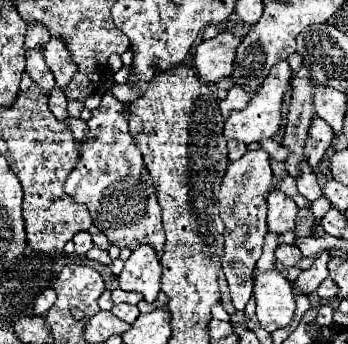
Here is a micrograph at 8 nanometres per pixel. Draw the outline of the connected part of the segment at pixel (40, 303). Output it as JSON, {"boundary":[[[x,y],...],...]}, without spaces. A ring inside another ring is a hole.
{"boundary":[[[47,288],[47,290],[35,300],[35,308],[33,308],[33,312],[35,312],[37,316],[45,316],[47,310],[55,304],[55,300],[57,300],[57,294],[53,292],[53,288]]]}

